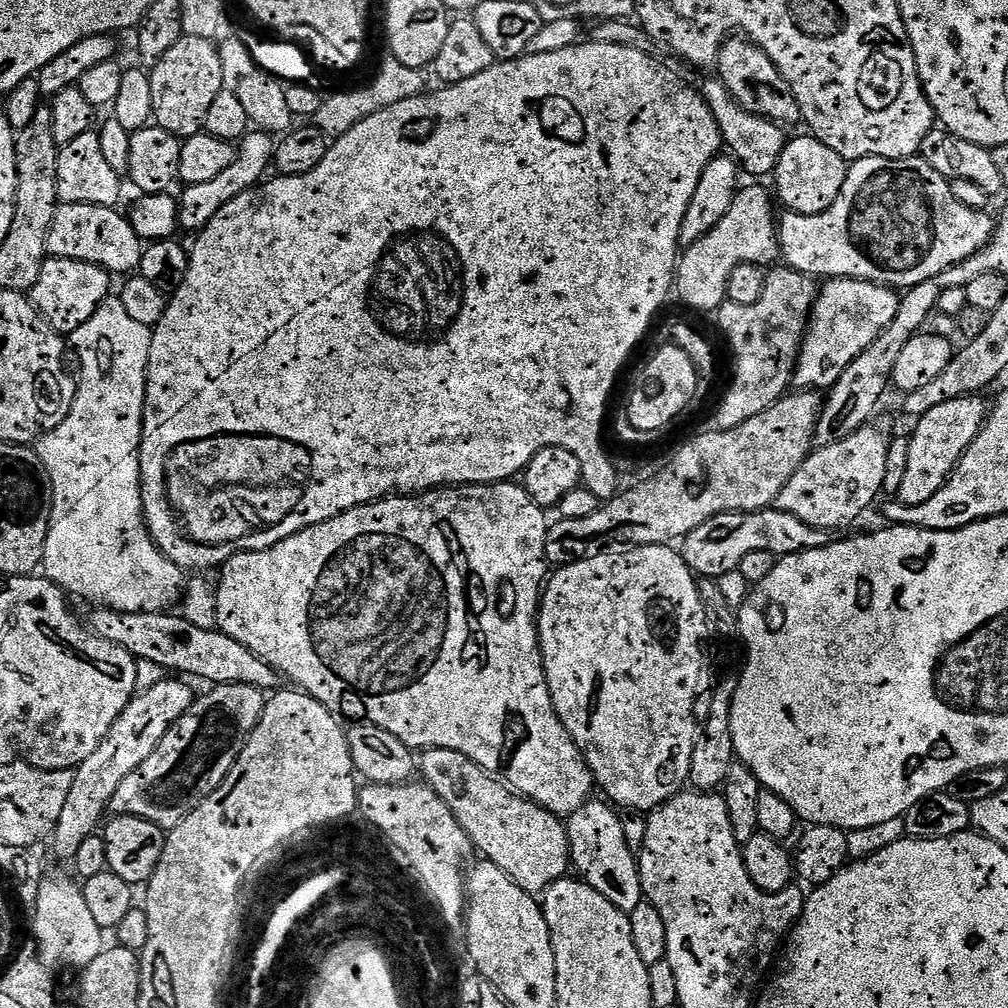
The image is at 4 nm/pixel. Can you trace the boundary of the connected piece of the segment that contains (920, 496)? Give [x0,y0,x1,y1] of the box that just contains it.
[898,395,986,507]

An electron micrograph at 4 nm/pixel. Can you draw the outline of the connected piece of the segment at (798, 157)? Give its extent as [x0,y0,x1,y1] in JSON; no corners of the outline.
[772,134,847,215]

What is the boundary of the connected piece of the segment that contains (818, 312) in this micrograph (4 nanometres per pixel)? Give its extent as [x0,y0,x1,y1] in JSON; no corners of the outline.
[794,279,900,390]

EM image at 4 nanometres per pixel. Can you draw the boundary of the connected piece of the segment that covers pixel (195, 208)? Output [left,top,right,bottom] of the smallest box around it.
[179,130,274,234]

